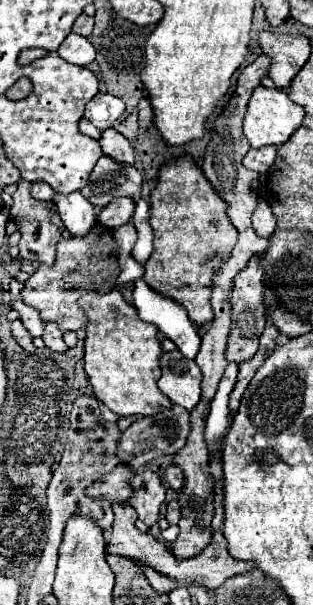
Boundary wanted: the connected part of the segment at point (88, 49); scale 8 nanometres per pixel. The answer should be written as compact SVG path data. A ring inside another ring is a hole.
M70 33L60 45L58 55L72 65L82 65L84 67L84 65L90 65L94 61L96 51L86 37L82 37L78 33Z

